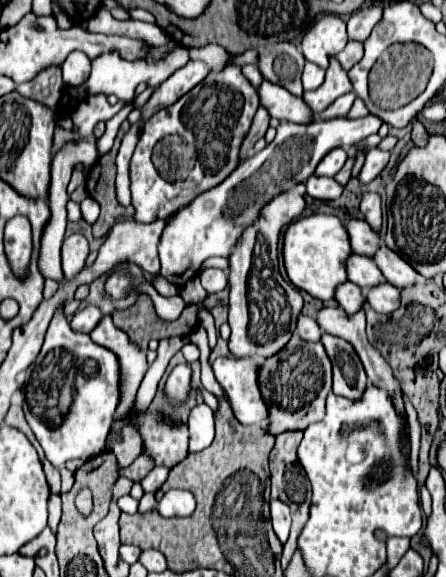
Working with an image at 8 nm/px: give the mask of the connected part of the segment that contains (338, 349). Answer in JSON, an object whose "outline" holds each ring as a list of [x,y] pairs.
{"outline":[[[323,333],[321,343],[333,363],[333,393],[341,397],[361,397],[367,385],[365,369],[353,345],[341,337]]]}

